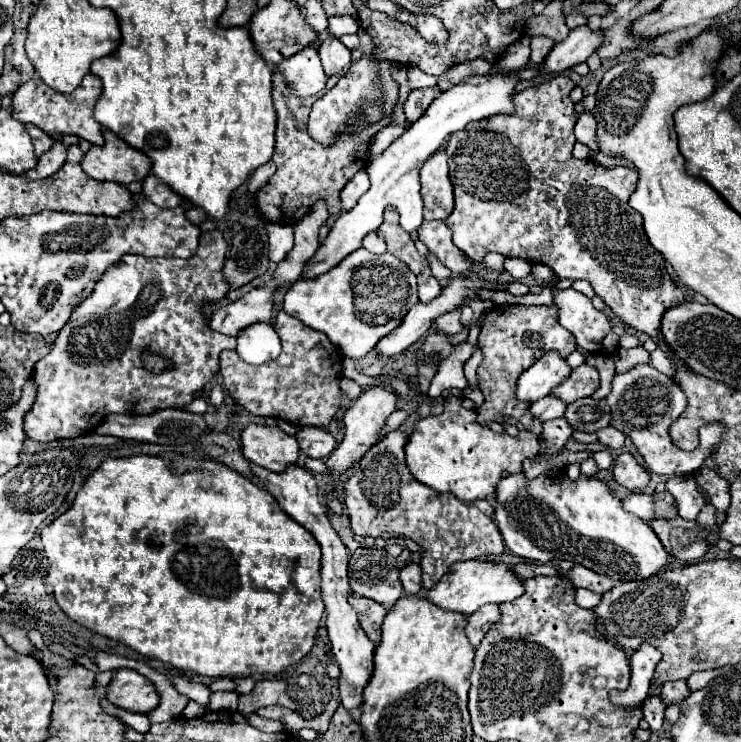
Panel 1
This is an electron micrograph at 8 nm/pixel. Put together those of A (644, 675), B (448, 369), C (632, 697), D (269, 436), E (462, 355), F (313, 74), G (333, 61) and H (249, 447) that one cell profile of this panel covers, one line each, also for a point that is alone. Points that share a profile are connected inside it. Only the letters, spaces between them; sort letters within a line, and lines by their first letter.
A C
B E
D H
F
G

